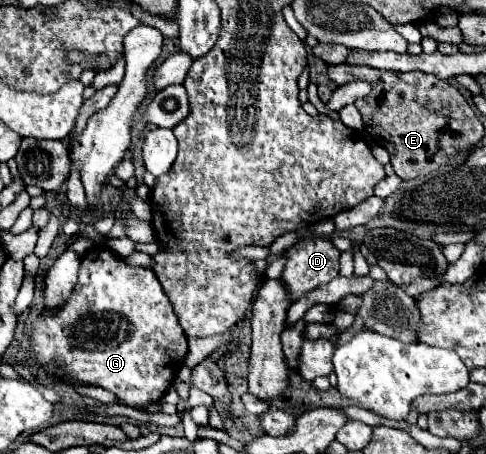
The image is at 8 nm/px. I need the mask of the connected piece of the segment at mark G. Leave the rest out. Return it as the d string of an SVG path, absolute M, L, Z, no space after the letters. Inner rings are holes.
M95 245L81 257L79 281L73 287L71 297L61 307L51 311L43 309L39 313L29 335L29 345L35 363L45 367L61 383L103 387L115 393L121 403L131 407L143 407L161 401L165 391L173 385L173 379L183 365L183 355L187 353L187 337L153 271L125 263L107 245ZM53 361L63 365L63 377L57 375Z

